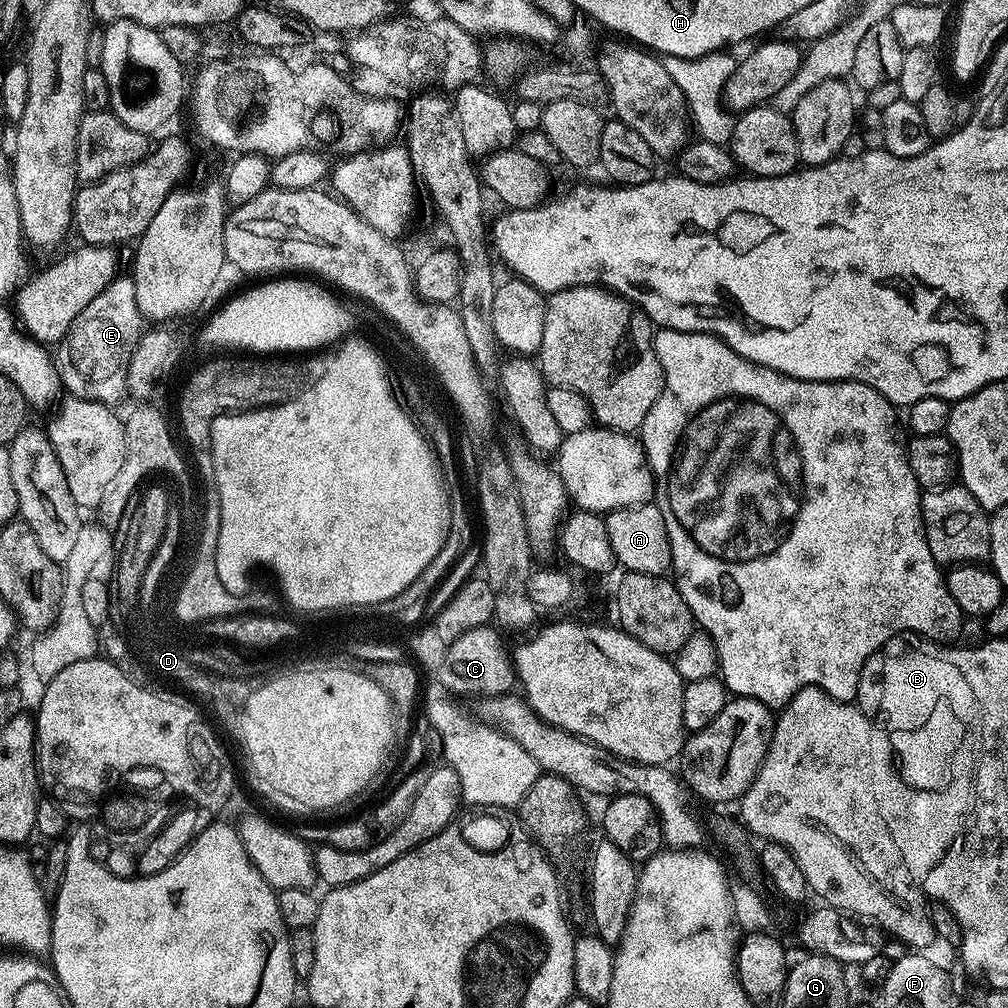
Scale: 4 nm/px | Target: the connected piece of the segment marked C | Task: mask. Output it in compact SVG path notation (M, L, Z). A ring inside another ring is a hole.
M483 624L474 630L466 630L462 638L458 638L454 643L447 645L443 649L443 660L438 667L440 673L440 684L448 692L457 692L460 696L493 696L499 698L509 695L517 683L516 670L513 657L510 655L510 648L504 645L504 640L495 632L495 627Z

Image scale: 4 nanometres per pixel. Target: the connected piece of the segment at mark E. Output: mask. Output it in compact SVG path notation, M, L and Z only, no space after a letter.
M117 275L74 318L69 332L55 349L54 363L61 385L78 398L116 406L120 399L125 399L128 391L128 367L142 335L140 324L142 317L136 297L136 283L131 275Z

